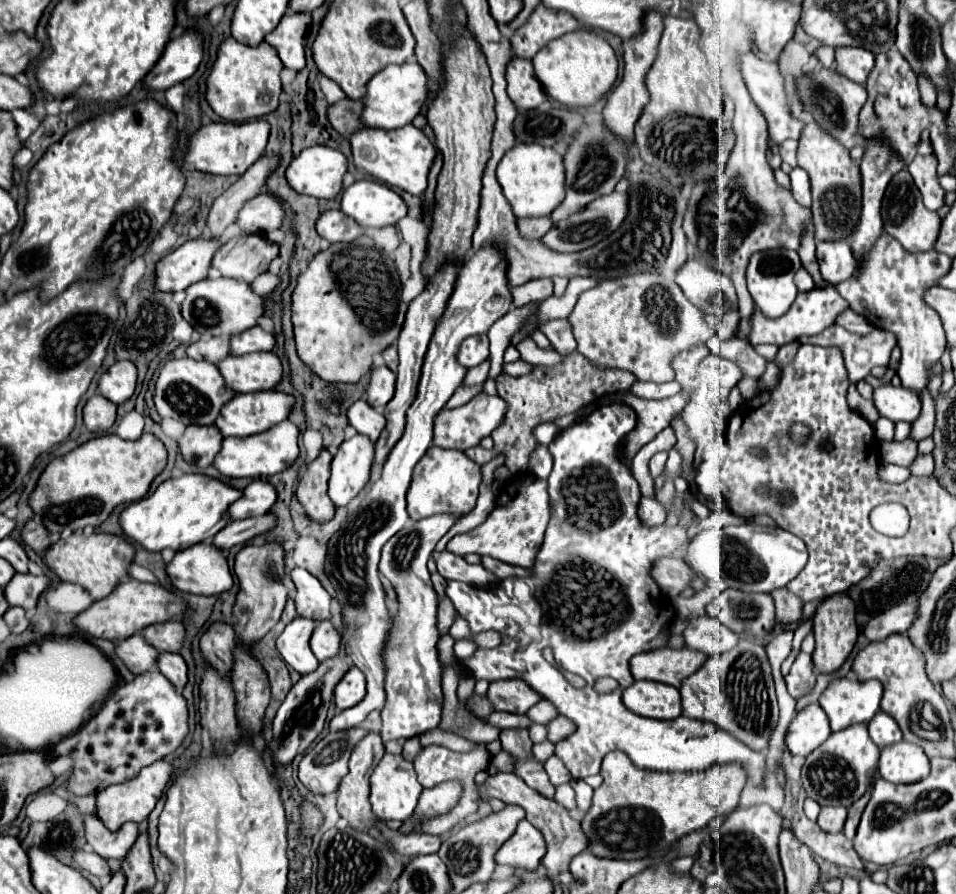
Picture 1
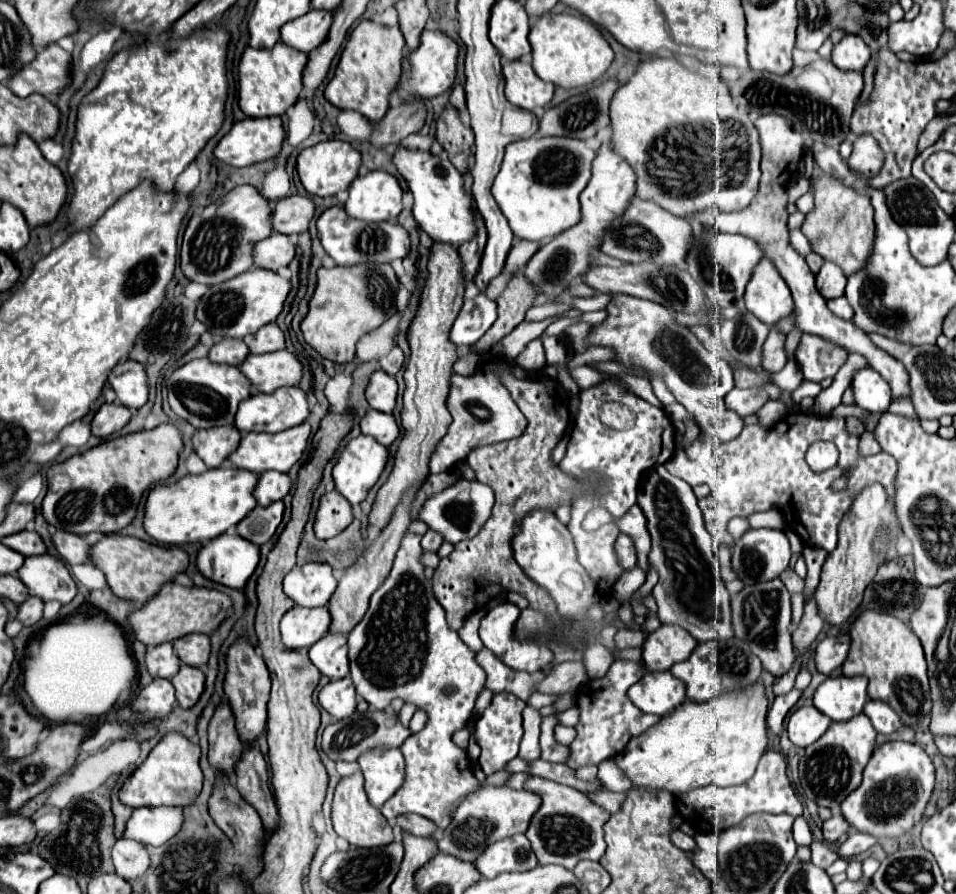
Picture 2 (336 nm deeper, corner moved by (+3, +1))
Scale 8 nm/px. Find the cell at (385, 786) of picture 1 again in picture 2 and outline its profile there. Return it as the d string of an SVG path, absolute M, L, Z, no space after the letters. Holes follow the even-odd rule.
M375 747L357 759L365 777L365 791L371 805L381 807L403 783L405 759L399 749Z

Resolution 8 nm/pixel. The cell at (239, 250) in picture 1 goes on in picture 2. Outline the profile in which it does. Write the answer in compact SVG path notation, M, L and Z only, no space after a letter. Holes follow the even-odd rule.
M275 231L271 233L271 237L255 245L255 265L277 271L281 267L287 267L293 261L295 251L297 251L295 243L291 243L287 235Z

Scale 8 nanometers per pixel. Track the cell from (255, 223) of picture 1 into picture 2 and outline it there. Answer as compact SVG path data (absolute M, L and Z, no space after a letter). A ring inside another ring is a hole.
M291 195L273 205L273 229L285 235L299 235L309 229L315 203L303 195Z

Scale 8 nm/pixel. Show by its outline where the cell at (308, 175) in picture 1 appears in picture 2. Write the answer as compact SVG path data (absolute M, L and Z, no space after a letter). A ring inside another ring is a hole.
M339 139L317 143L309 149L303 149L297 157L297 173L303 187L311 195L319 195L319 197L345 191L351 185L351 181L357 177L359 167L361 167L361 153L355 147L351 147L351 143L339 141Z

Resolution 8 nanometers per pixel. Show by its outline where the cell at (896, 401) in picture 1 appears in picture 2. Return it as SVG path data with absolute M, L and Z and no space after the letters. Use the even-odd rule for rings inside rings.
M871 367L857 369L851 379L855 405L873 413L885 413L891 405L891 389L885 379Z

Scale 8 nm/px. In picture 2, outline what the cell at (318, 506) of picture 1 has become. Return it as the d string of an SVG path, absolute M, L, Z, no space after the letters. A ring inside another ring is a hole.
M331 491L321 497L317 519L315 519L315 535L317 539L331 539L347 529L353 521L351 503L339 493Z

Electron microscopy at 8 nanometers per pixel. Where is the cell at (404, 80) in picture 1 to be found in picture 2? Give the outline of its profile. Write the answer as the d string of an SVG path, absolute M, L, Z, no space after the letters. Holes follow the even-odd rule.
M423 31L421 45L417 51L409 55L409 67L399 83L401 95L419 95L423 99L437 97L451 89L455 75L457 75L457 57L459 57L459 43L447 37L443 31Z

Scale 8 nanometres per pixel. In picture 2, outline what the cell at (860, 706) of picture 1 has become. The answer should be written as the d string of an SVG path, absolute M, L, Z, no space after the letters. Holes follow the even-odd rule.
M827 677L815 691L813 705L833 721L847 721L863 711L867 701L867 677Z

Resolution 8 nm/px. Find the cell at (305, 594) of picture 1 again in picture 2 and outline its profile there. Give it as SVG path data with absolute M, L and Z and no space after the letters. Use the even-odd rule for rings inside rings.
M305 563L287 573L283 591L301 607L327 605L337 581L327 563Z

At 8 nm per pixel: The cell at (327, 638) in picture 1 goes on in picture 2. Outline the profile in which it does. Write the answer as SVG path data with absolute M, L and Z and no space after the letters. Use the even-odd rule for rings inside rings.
M327 633L309 649L309 659L321 675L327 675L329 679L343 679L349 673L347 635Z

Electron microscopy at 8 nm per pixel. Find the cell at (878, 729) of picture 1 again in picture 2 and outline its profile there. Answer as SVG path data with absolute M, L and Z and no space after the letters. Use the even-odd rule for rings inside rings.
M869 699L869 701L865 703L863 713L871 719L873 727L877 729L877 733L891 735L891 733L895 733L895 731L901 727L899 715L895 715L895 711L891 709L889 703L883 703L883 701L879 701L879 699Z

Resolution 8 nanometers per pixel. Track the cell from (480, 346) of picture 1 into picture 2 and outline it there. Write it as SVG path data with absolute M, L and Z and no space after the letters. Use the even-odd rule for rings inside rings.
M477 293L473 299L465 299L459 317L451 329L451 341L459 347L471 347L479 341L497 319L497 303L487 299L485 293Z

